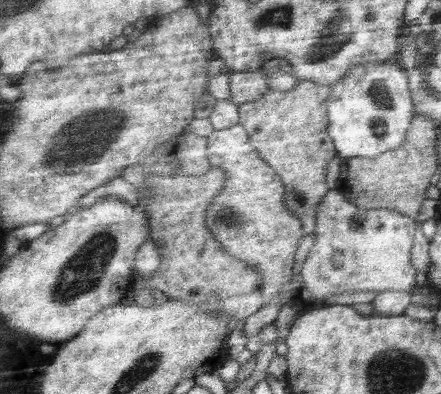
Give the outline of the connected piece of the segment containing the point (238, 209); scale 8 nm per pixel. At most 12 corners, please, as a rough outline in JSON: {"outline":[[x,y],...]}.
{"outline":[[238,123],[209,136],[224,193],[208,224],[226,253],[262,275],[262,306],[314,299],[294,274],[302,219],[285,181]]}

